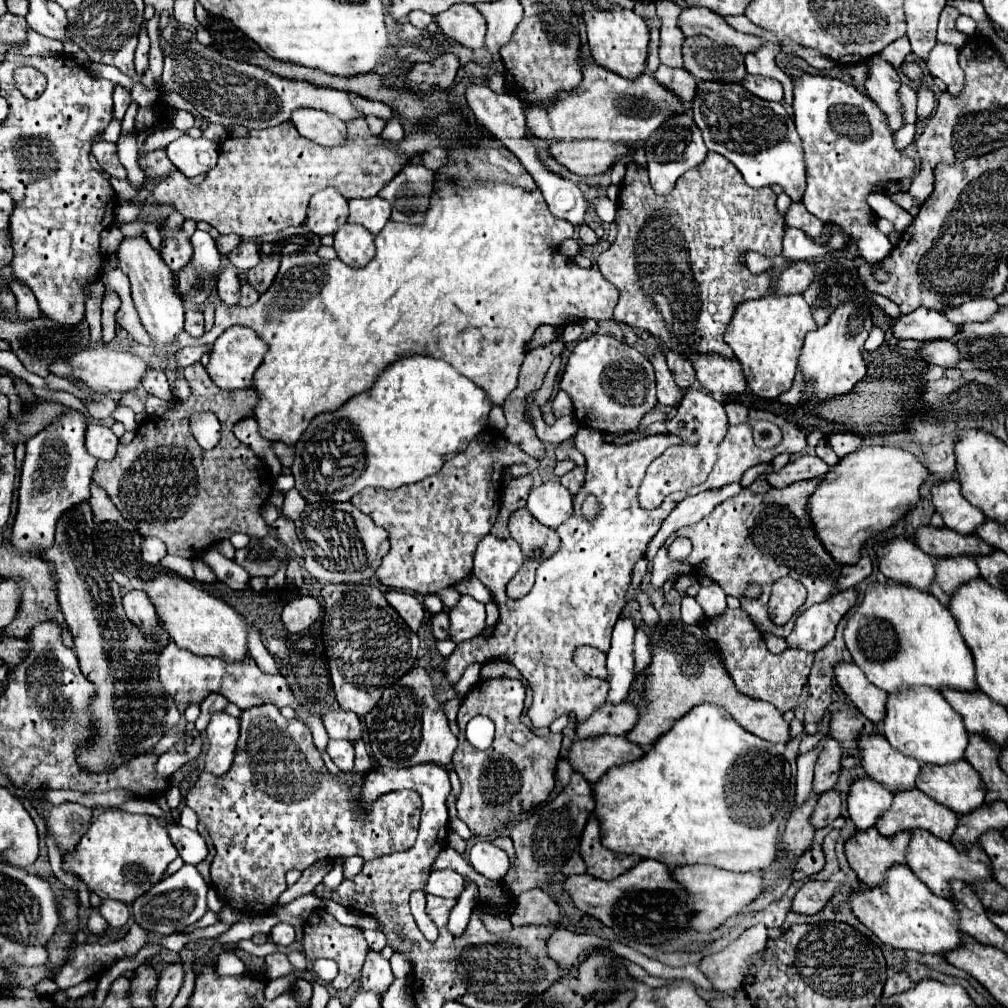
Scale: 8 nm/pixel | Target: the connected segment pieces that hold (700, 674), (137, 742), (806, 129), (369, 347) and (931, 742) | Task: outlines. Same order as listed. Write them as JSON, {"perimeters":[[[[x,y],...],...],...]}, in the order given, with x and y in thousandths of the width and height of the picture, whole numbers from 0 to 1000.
{"perimeters":[[[[677,616],[677,622],[667,620],[651,620],[643,628],[645,640],[647,640],[647,656],[645,660],[635,668],[633,678],[639,678],[639,684],[625,684],[621,695],[629,695],[633,700],[635,713],[621,729],[623,735],[645,741],[657,727],[661,727],[677,709],[681,709],[687,699],[692,697],[710,697],[718,701],[732,719],[736,719],[740,725],[752,729],[754,733],[760,733],[764,737],[782,737],[784,735],[784,723],[782,717],[778,717],[776,707],[760,695],[752,695],[746,691],[736,691],[728,684],[728,676],[724,676],[724,670],[720,668],[718,660],[714,658],[712,644],[706,636],[700,634],[696,620],[683,620]]],[[[81,499],[69,505],[63,513],[60,513],[56,523],[54,543],[46,545],[42,555],[54,559],[56,563],[58,596],[65,612],[65,618],[69,620],[69,626],[73,630],[73,646],[77,650],[79,664],[97,684],[97,691],[89,699],[89,705],[93,709],[93,733],[89,743],[79,745],[77,757],[79,761],[89,765],[107,763],[107,761],[113,763],[129,755],[131,751],[149,745],[159,735],[159,731],[165,729],[179,715],[179,705],[173,693],[163,686],[163,682],[157,676],[155,658],[161,644],[157,644],[157,638],[141,632],[141,628],[137,628],[137,622],[125,614],[121,596],[119,596],[117,578],[111,574],[105,563],[97,563],[93,541],[91,541],[91,509],[87,499]]],[[[780,66],[780,74],[788,80],[788,120],[792,134],[796,138],[798,148],[798,164],[800,164],[800,191],[796,195],[796,201],[800,207],[810,213],[817,221],[827,221],[833,225],[833,229],[839,229],[849,245],[853,247],[853,253],[861,261],[871,261],[879,257],[885,249],[885,243],[877,231],[871,229],[867,223],[867,211],[859,203],[859,195],[865,191],[865,186],[871,180],[899,180],[907,172],[907,160],[899,154],[895,154],[887,146],[887,132],[883,132],[877,114],[869,108],[869,104],[855,94],[849,86],[843,86],[831,78],[821,78],[815,74],[804,74],[798,72],[792,66]]],[[[450,180],[438,182],[438,184],[433,182],[431,191],[427,195],[427,207],[423,211],[423,223],[395,223],[391,219],[385,219],[383,225],[379,227],[379,231],[373,233],[373,255],[363,265],[351,267],[351,265],[345,265],[343,261],[339,261],[337,257],[325,259],[325,257],[315,255],[313,251],[304,251],[304,253],[296,253],[296,255],[282,255],[272,281],[268,283],[268,287],[264,291],[258,293],[258,297],[252,303],[226,307],[226,303],[218,301],[214,305],[214,320],[212,320],[210,328],[206,328],[198,334],[198,338],[200,338],[200,342],[202,340],[210,342],[214,338],[214,334],[220,332],[220,328],[224,328],[226,324],[242,322],[242,324],[248,324],[250,328],[254,328],[256,334],[266,342],[266,350],[262,352],[262,358],[256,364],[256,368],[252,370],[252,388],[256,390],[256,400],[252,404],[252,410],[254,410],[252,416],[254,416],[256,428],[262,436],[280,438],[284,441],[292,441],[315,410],[327,410],[327,408],[337,406],[351,392],[365,388],[385,362],[393,360],[399,354],[407,354],[407,352],[427,352],[427,354],[440,356],[452,368],[456,368],[458,372],[468,376],[476,386],[480,386],[482,392],[486,394],[488,402],[498,402],[500,396],[514,382],[516,364],[518,364],[518,358],[522,354],[522,338],[530,332],[530,328],[536,322],[560,324],[560,322],[573,320],[579,316],[589,316],[589,318],[601,316],[601,318],[605,318],[609,314],[609,305],[613,301],[615,289],[609,283],[605,283],[593,267],[577,267],[569,261],[569,257],[554,251],[554,241],[560,237],[565,237],[567,233],[569,233],[569,223],[565,219],[558,219],[558,217],[550,215],[536,189],[518,191],[518,188],[510,188],[508,184],[476,184],[476,182],[472,182],[472,184],[458,186]]],[[[899,682],[881,689],[875,727],[887,743],[911,753],[913,757],[925,759],[938,759],[956,753],[956,743],[960,739],[960,725],[954,719],[954,711],[950,711],[931,684],[919,682]]]]}

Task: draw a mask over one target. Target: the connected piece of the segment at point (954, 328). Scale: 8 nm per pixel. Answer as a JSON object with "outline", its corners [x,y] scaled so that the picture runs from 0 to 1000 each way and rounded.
{"outline":[[[911,305],[907,311],[885,316],[883,328],[889,336],[923,338],[923,336],[944,336],[946,330],[950,330],[950,322],[938,318],[935,311]]]}

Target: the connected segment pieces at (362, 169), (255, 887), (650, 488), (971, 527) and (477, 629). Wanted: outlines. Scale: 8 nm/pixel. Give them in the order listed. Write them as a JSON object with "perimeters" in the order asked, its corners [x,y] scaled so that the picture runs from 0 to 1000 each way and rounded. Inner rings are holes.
{"perimeters":[[[[437,112],[437,116],[431,120],[431,126],[427,126],[427,130],[411,130],[407,136],[401,136],[395,144],[385,144],[385,142],[379,142],[375,136],[371,136],[367,132],[361,116],[345,120],[343,124],[345,124],[345,140],[335,146],[319,146],[308,138],[302,138],[300,134],[296,134],[290,120],[284,120],[280,124],[266,126],[266,128],[246,128],[246,132],[242,136],[226,134],[224,140],[218,144],[216,164],[202,176],[200,182],[192,184],[179,170],[175,170],[169,176],[163,176],[155,182],[153,195],[159,203],[169,203],[169,205],[177,207],[185,217],[208,221],[216,231],[234,231],[240,237],[252,237],[252,235],[258,235],[258,233],[264,233],[270,229],[280,229],[288,223],[292,223],[292,225],[300,223],[304,219],[304,207],[306,207],[308,195],[321,186],[333,186],[339,191],[339,195],[343,195],[343,197],[373,195],[375,189],[391,174],[395,174],[395,170],[399,170],[399,166],[403,162],[409,160],[409,154],[417,156],[419,152],[423,152],[431,146],[437,146],[437,148],[446,146],[448,144],[446,134],[440,136],[440,132],[444,132],[444,130],[450,130],[452,132],[450,136],[454,140],[460,140],[466,144],[472,144],[472,142],[480,140],[482,136],[488,138],[488,132],[482,126],[476,124],[476,128],[474,128],[474,124],[472,124],[472,128],[470,128],[470,122],[464,122],[450,112]]],[[[254,699],[254,701],[248,701],[244,705],[240,705],[238,709],[238,733],[236,733],[236,741],[234,741],[234,751],[232,751],[232,757],[228,761],[226,767],[214,771],[210,767],[204,767],[200,765],[196,777],[192,779],[192,783],[187,787],[187,791],[183,793],[183,797],[192,803],[198,811],[198,816],[204,818],[204,822],[208,824],[210,832],[212,832],[212,840],[214,840],[214,850],[210,854],[210,860],[208,860],[208,868],[210,868],[210,878],[216,886],[220,886],[218,890],[224,894],[224,898],[228,898],[230,902],[234,904],[240,904],[240,906],[264,906],[268,904],[272,898],[276,898],[276,890],[284,884],[284,864],[288,862],[306,862],[308,858],[312,858],[313,854],[321,852],[321,850],[327,850],[327,852],[333,852],[333,850],[347,850],[347,848],[357,848],[361,854],[369,854],[373,850],[379,850],[379,848],[385,848],[385,846],[393,846],[393,844],[403,844],[407,842],[411,836],[413,836],[413,828],[415,828],[415,814],[417,814],[417,803],[419,803],[419,795],[415,791],[415,787],[411,785],[391,785],[391,787],[385,787],[385,789],[379,789],[379,793],[375,793],[371,797],[371,801],[367,801],[365,805],[359,803],[359,797],[357,797],[357,783],[359,783],[359,775],[361,775],[361,769],[359,767],[337,767],[337,771],[329,771],[313,743],[313,739],[310,737],[310,727],[308,723],[298,717],[296,713],[284,713],[280,711],[278,703],[274,699]]],[[[683,386],[673,402],[673,410],[661,418],[661,428],[677,436],[675,441],[663,443],[653,455],[649,455],[637,475],[633,485],[633,497],[637,505],[651,505],[657,501],[659,493],[671,487],[681,487],[700,477],[704,471],[710,455],[712,455],[712,441],[722,428],[722,414],[718,402],[710,398],[706,392],[690,386]]],[[[948,475],[927,481],[925,499],[929,507],[935,511],[937,521],[942,525],[948,525],[954,531],[966,529],[968,523],[974,517],[978,517],[978,513],[974,513],[970,503],[958,499],[958,495],[952,489],[952,479]]],[[[458,590],[454,600],[446,606],[446,634],[458,638],[476,630],[480,626],[480,614],[480,600],[466,590]]]]}

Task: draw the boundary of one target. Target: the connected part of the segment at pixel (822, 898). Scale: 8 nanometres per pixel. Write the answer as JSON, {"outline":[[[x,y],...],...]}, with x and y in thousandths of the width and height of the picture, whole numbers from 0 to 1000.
{"outline":[[[804,872],[788,888],[786,904],[796,906],[796,908],[808,908],[823,894],[823,890],[827,888],[829,882],[831,882],[831,876]]]}

